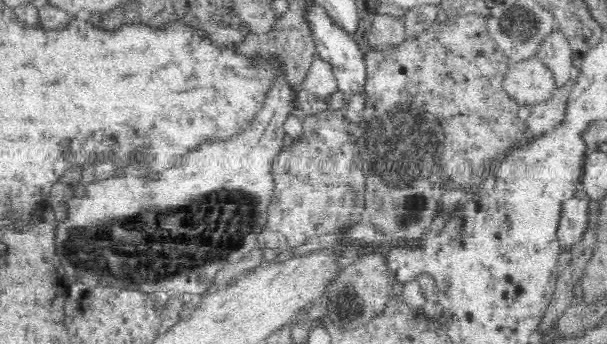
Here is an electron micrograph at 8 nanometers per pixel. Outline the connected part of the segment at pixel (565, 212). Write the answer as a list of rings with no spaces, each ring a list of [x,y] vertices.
[[[576,189],[569,198],[561,201],[557,240],[562,250],[570,249],[588,227],[589,201],[585,189]]]

